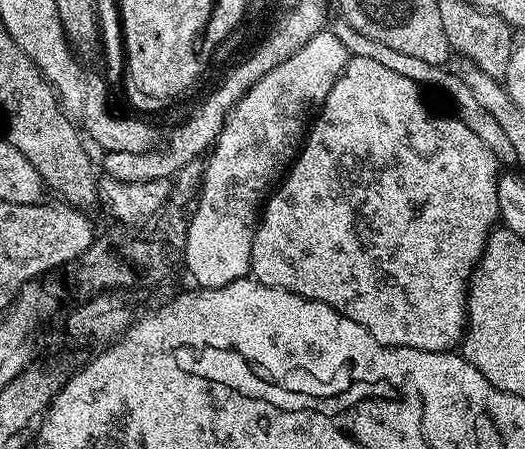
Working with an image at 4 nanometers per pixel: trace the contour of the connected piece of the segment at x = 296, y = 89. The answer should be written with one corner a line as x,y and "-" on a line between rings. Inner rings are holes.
333,29
321,30
304,48
288,56
284,64
276,64
268,76
260,79
234,105
234,111
205,159
202,191
188,218
184,270
194,277
195,287
224,288
224,284
232,284
250,274
260,207
275,183
285,175
304,141
308,130
306,114
313,115
321,107
351,57

